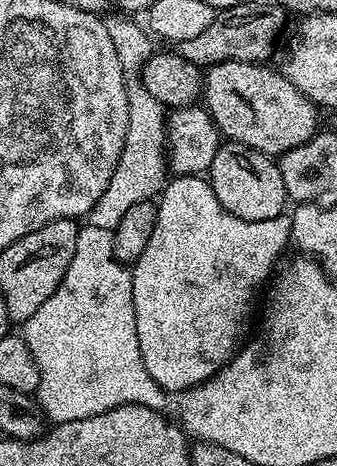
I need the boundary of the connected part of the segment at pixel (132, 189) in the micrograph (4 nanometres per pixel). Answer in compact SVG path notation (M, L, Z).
M120 17L124 19L107 20L108 32L110 37L118 41L118 50L120 52L120 64L124 70L124 84L128 90L128 124L126 125L126 141L122 149L122 157L118 157L118 165L114 169L114 177L110 177L110 185L102 193L102 197L98 197L98 201L88 210L86 216L87 225L98 225L98 229L106 229L115 232L116 227L122 221L122 217L126 217L126 209L130 209L130 205L138 205L139 203L147 203L155 200L157 196L163 192L166 184L169 182L168 163L164 160L164 114L166 108L164 104L150 95L149 90L143 80L140 79L140 71L144 68L144 63L150 61L150 57L154 54L154 39L151 34L143 26L140 27L135 23L135 18Z

